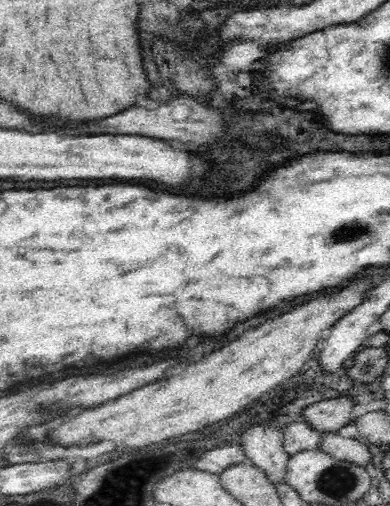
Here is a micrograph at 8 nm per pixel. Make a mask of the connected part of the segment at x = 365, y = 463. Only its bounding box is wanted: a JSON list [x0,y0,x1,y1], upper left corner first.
[322,432,372,469]

